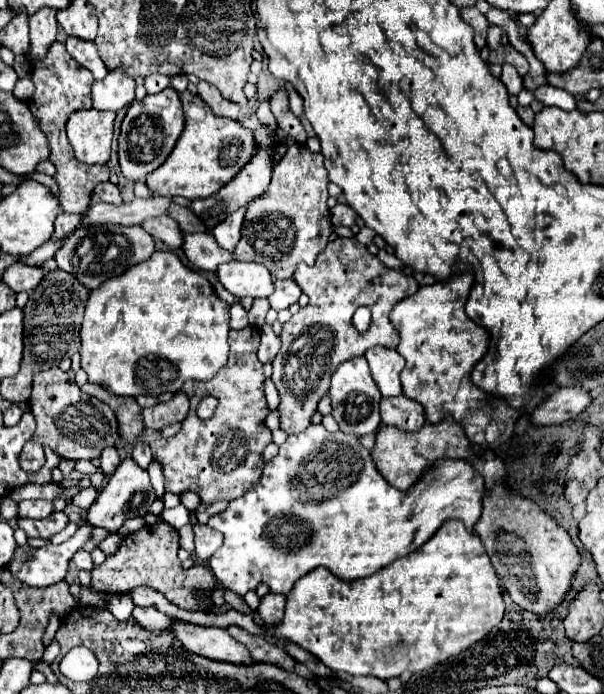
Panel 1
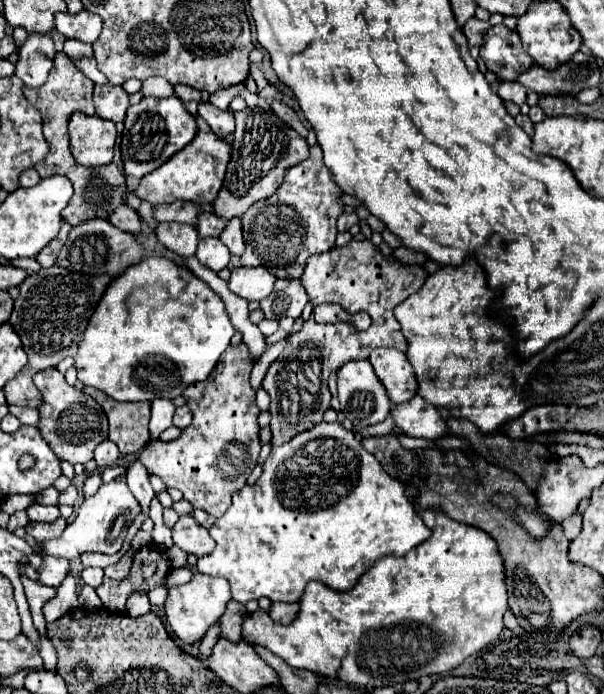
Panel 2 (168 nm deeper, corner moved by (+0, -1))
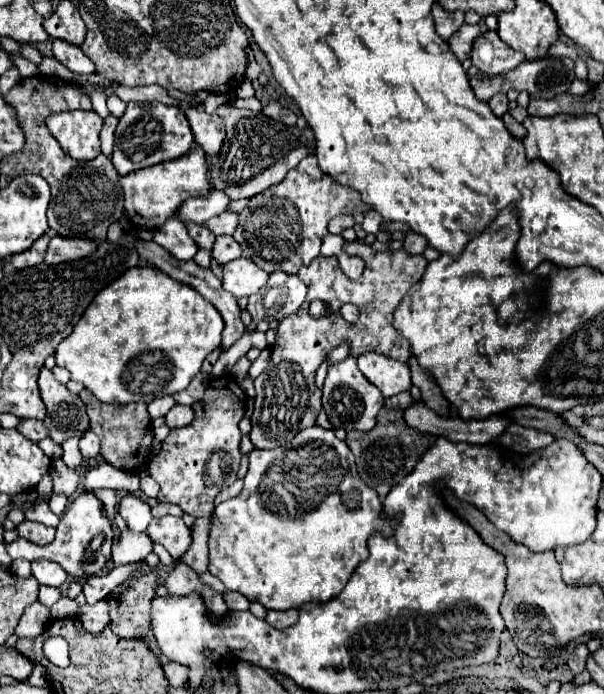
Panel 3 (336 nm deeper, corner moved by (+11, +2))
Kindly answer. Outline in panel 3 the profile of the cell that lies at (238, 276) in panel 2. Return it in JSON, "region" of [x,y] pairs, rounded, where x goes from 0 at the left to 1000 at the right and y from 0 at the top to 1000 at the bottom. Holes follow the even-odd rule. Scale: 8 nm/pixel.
{"region":[[[404,370],[371,382],[368,411],[374,419],[381,419],[391,428],[414,428],[427,422],[440,411],[440,405],[444,393],[430,388],[421,376],[411,376]]]}

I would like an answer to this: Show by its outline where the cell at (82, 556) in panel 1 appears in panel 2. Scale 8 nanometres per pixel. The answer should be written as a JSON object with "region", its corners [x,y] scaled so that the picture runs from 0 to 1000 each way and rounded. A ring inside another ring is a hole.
{"region":[[[141,818],[134,824],[134,836],[151,847],[164,847],[171,839],[171,821],[167,818]]]}

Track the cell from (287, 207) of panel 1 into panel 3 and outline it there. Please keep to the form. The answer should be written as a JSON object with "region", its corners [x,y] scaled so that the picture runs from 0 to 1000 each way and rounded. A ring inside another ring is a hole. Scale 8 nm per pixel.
{"region":[[[520,223],[497,232],[493,241],[477,246],[477,255],[437,278],[427,278],[411,290],[411,298],[397,307],[387,344],[401,356],[401,370],[417,373],[444,393],[470,390],[490,396],[500,382],[510,382],[530,365],[533,341],[540,339],[543,318],[556,310],[606,307],[613,298],[596,290],[596,281],[579,269],[563,269],[540,249],[530,249]]]}

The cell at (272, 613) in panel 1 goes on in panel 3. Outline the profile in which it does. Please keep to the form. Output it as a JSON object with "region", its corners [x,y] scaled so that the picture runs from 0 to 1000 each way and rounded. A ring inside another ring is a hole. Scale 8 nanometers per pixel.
{"region":[[[477,878],[477,880],[444,880],[440,895],[457,903],[457,906],[474,906],[487,901],[493,892],[493,878]]]}

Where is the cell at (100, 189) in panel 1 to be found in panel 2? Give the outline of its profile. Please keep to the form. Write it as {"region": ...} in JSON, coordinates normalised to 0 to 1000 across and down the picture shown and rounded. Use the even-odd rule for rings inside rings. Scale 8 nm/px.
{"region":[[[210,294],[197,297],[194,305],[184,308],[180,320],[190,323],[190,329],[197,329],[197,331],[204,331],[204,334],[214,334],[214,337],[220,337],[220,340],[230,340],[233,331],[237,331],[237,329],[233,329],[230,308],[227,308],[224,303],[217,303]]]}

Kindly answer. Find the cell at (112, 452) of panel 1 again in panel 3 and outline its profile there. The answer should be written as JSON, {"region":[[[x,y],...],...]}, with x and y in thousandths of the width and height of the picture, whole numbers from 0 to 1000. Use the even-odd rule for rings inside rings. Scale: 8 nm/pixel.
{"region":[[[146,621],[136,633],[132,633],[132,650],[142,661],[159,661],[166,656],[166,633]]]}

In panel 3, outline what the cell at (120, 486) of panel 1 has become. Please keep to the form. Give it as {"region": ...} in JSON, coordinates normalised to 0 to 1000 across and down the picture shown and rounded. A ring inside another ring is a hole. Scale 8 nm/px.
{"region":[[[152,707],[132,710],[119,722],[119,728],[103,739],[96,762],[93,762],[93,774],[86,782],[66,788],[60,782],[50,782],[50,780],[40,780],[36,774],[30,774],[10,785],[13,800],[20,805],[33,805],[33,803],[46,805],[46,808],[86,805],[86,808],[99,811],[106,817],[106,823],[113,829],[119,829],[126,837],[162,829],[162,823],[169,823],[182,805],[182,788],[185,788],[185,759],[182,759],[179,745],[169,739],[169,722]]]}

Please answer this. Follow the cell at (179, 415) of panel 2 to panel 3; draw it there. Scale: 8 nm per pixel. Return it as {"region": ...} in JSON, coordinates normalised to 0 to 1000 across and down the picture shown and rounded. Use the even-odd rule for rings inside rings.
{"region":[[[288,584],[278,595],[275,595],[275,612],[278,615],[305,615],[318,607],[318,589],[305,586],[305,584]]]}

